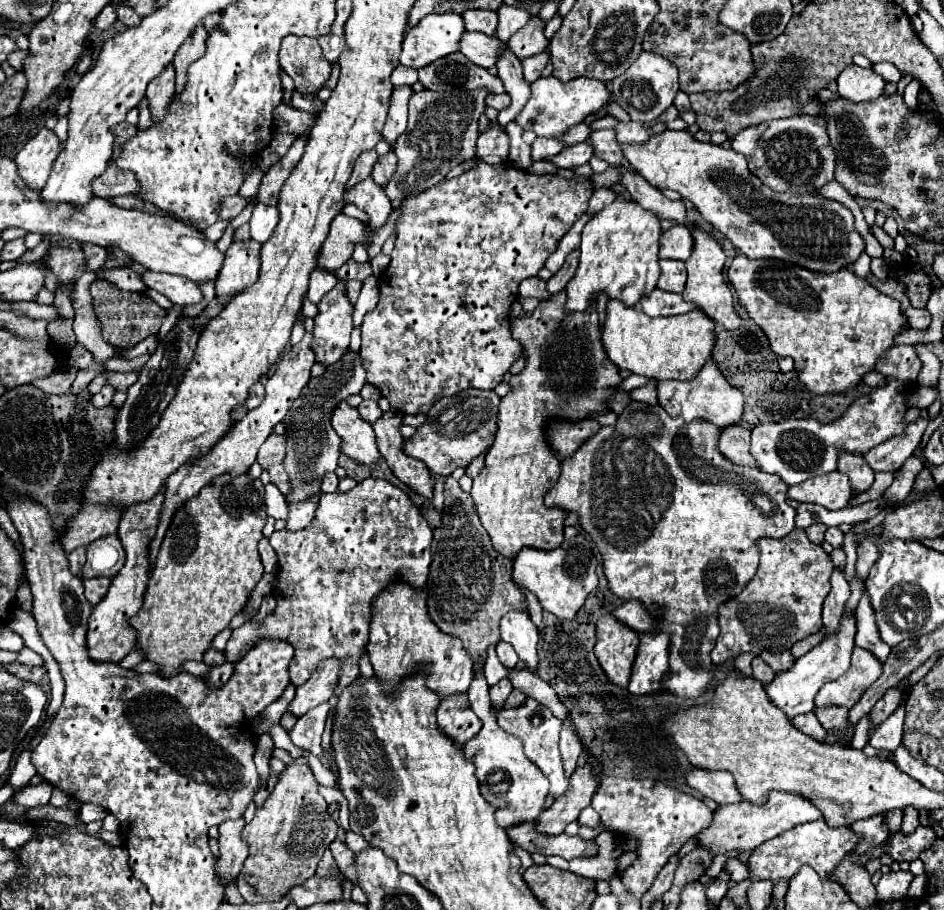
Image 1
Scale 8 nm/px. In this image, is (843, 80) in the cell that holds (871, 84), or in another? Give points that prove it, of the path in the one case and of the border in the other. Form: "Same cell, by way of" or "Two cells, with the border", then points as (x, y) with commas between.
Same cell, by way of (871, 83)

